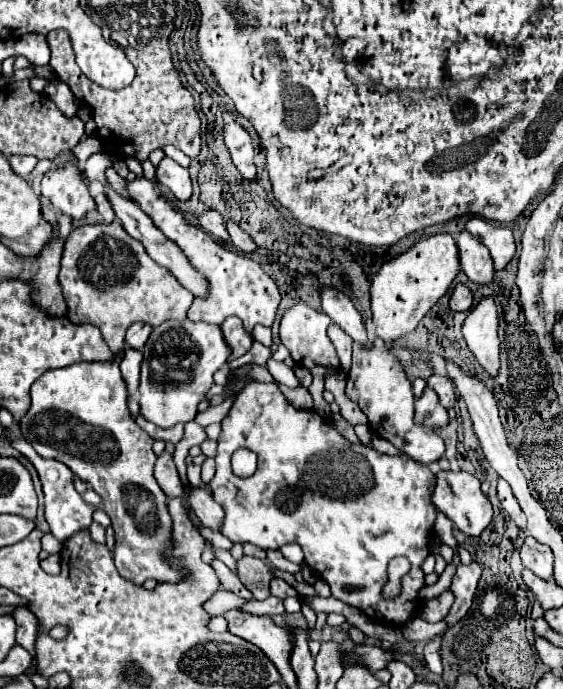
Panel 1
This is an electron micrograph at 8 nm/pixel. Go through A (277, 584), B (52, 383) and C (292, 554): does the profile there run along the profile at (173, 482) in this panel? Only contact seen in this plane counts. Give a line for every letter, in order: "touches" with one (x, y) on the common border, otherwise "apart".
A: apart
B: touches (157, 481)
C: apart

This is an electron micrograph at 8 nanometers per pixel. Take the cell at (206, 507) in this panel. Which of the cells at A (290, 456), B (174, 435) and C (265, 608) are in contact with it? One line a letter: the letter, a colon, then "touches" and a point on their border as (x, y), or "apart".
A: touches (219, 505)
B: apart
C: apart

